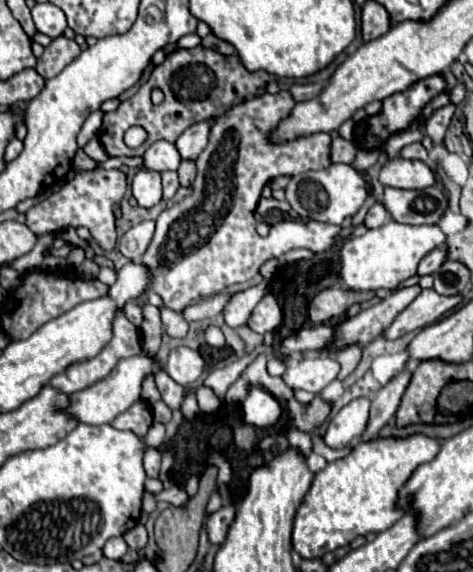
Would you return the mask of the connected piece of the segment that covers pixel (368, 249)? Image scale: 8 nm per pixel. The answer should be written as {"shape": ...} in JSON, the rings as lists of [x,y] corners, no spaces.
{"shape":[[[390,220],[388,224],[368,230],[364,236],[344,242],[340,250],[340,270],[338,276],[346,290],[392,290],[410,276],[416,274],[418,262],[434,248],[444,244],[444,234],[438,226],[406,226]]]}

